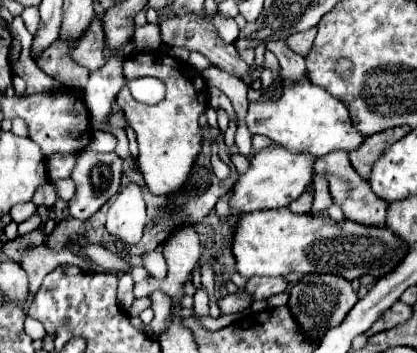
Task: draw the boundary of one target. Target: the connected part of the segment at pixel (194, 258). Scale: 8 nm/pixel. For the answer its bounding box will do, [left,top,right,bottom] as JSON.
[133,227,200,299]

